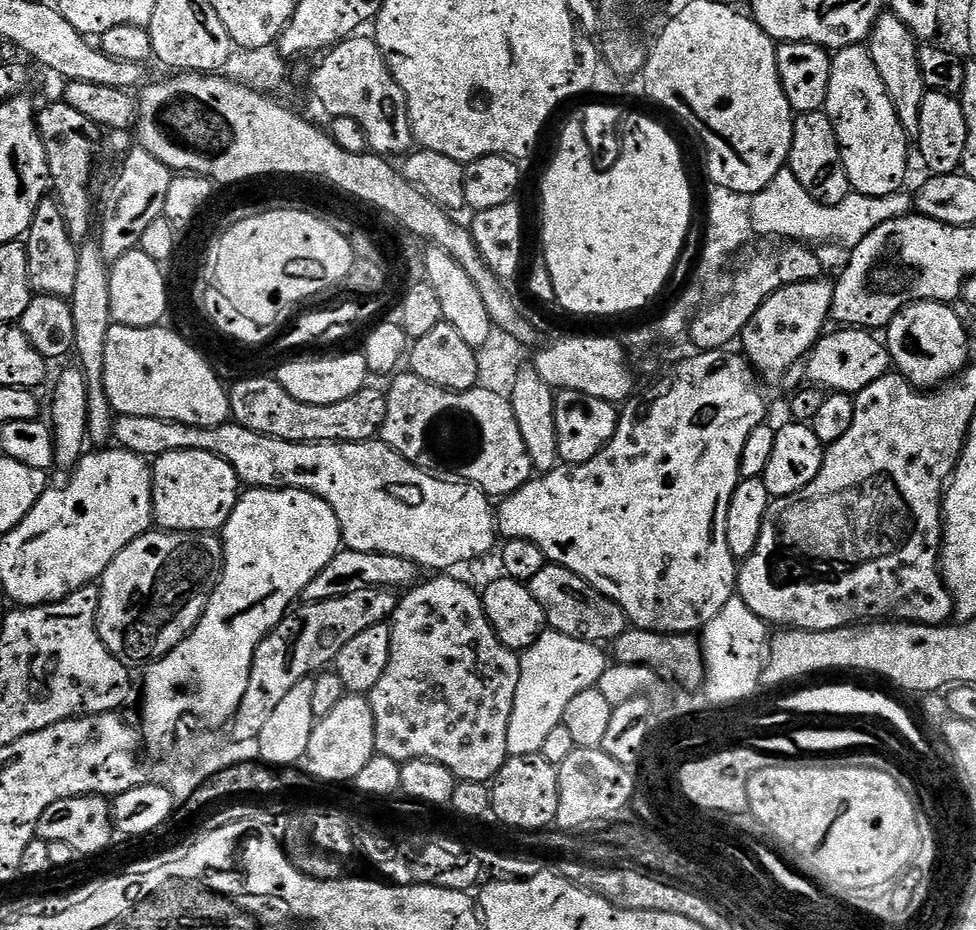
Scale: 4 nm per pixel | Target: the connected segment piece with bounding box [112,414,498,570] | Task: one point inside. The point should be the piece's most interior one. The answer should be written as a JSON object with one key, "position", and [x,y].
{"position":[383,503]}

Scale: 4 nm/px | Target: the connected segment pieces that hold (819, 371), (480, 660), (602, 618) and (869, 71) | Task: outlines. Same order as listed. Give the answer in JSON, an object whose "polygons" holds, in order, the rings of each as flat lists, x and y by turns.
{"polygons":[[[841,327,840,332,829,331,821,335,812,351,806,357,808,376,813,385,824,390,835,390,855,394,861,392,870,382,887,376,890,371,890,357,883,339,875,340,871,331,863,328]],[[436,574,433,580,417,583,409,587,399,597,396,609,390,617,392,637,390,638,390,662,386,662,386,670,382,678,378,678,378,686,367,693,370,710,374,718,375,751,386,758,394,758,401,766,411,760,425,760,438,762,438,766,446,766,450,774,454,774,457,781,469,780,488,784,495,780,508,761,508,747,506,746,506,730,510,726,510,710,514,710,514,694,518,691,518,674,520,673,520,658,517,653,510,651,507,646,494,634,494,626,490,626,490,618,486,618,484,602,479,591,476,592,468,584,455,580,452,574]],[[545,563,532,580,527,581,530,594,538,598,538,606,542,606,547,627,554,632,561,632,570,638,578,638,582,642,603,645,605,642,617,640,630,625,628,616,606,594,590,586,578,574,566,570,560,564]],[[851,44,832,56,826,111,840,143,852,192,873,197,901,191,908,172,910,136,898,122,894,102,882,86,882,74,878,74,878,66,874,66,874,58,870,58,864,44]]]}

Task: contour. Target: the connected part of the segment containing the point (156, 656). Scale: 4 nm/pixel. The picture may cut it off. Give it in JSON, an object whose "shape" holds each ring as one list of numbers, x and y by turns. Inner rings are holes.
{"shape":[[153,530,130,542,98,581,100,601,96,629,102,642,114,656,125,662,161,660,170,654,194,630,210,602,210,594,224,570,224,541,215,532,166,532]]}

